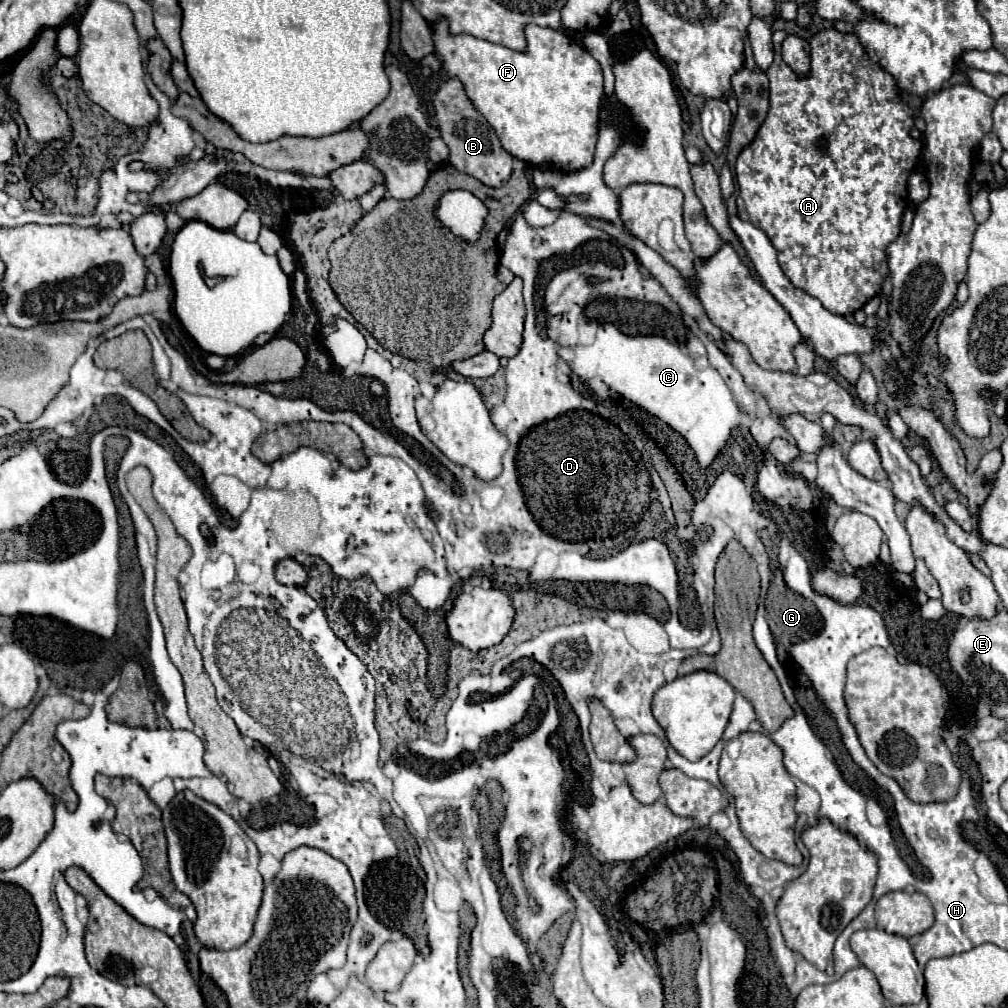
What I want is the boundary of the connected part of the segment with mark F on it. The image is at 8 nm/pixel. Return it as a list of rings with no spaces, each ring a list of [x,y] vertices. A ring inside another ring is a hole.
[[[445,17],[431,23],[431,37],[435,53],[443,59],[441,71],[449,79],[459,79],[473,107],[489,121],[495,129],[503,149],[537,167],[557,171],[583,171],[593,165],[597,129],[599,129],[599,107],[603,97],[603,71],[601,65],[571,37],[559,29],[543,29],[539,25],[525,25],[525,51],[513,51],[487,43],[469,35],[451,35],[449,21]]]

